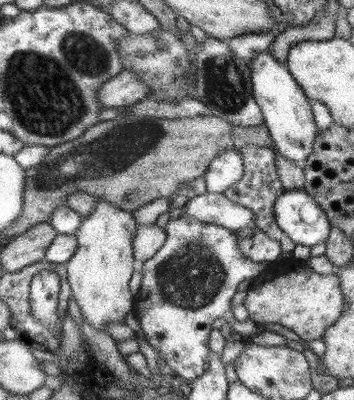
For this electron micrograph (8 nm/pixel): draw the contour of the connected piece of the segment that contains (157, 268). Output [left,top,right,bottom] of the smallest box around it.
[134,214,267,382]

